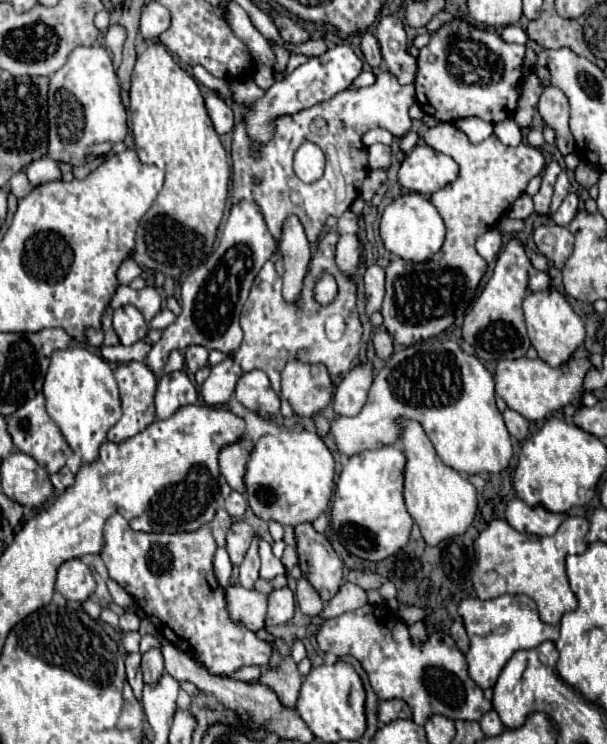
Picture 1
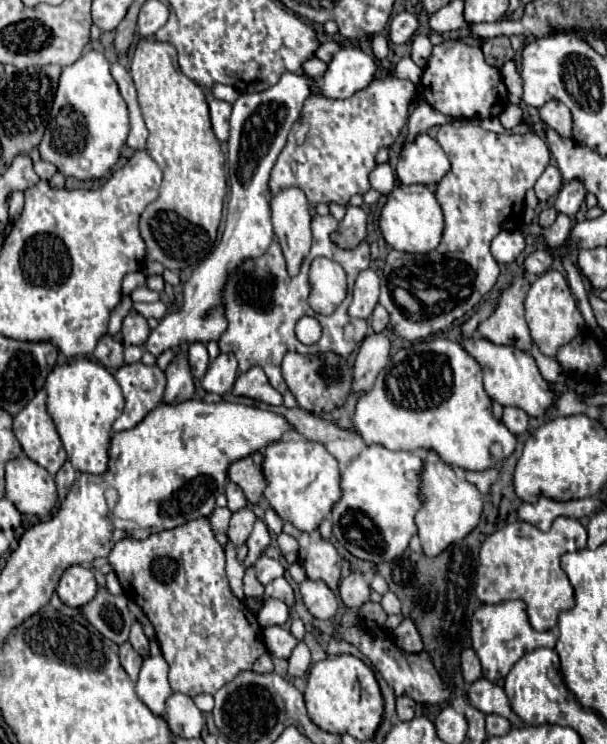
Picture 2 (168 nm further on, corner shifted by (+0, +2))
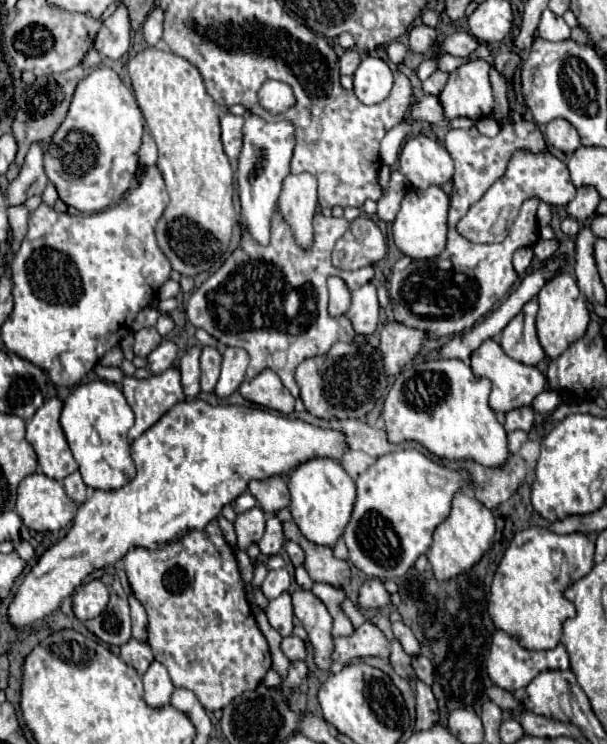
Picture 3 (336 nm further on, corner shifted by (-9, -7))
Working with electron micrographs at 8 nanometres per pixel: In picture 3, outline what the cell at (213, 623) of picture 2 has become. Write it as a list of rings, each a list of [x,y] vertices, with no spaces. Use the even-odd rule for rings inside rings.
[[[216,519],[208,523],[206,531],[194,529],[194,531],[190,531],[190,533],[186,533],[182,539],[172,541],[172,543],[160,547],[160,549],[150,551],[150,549],[136,547],[136,549],[132,549],[132,551],[128,551],[128,553],[124,555],[122,565],[124,565],[124,571],[126,571],[126,577],[128,577],[128,581],[130,581],[130,587],[132,587],[134,597],[142,603],[142,607],[144,607],[146,613],[148,613],[148,643],[150,643],[150,647],[152,647],[152,653],[154,653],[156,661],[160,661],[160,663],[168,669],[170,679],[172,679],[172,683],[174,683],[176,687],[182,687],[182,689],[192,691],[192,693],[198,697],[198,701],[202,703],[202,707],[204,707],[206,711],[222,709],[222,707],[228,705],[234,697],[242,695],[246,689],[256,689],[256,687],[258,687],[258,683],[262,681],[262,677],[266,675],[266,671],[272,667],[270,649],[268,649],[268,641],[266,641],[266,637],[262,635],[260,627],[256,625],[256,619],[254,619],[254,615],[252,615],[252,611],[250,611],[250,605],[248,605],[248,601],[246,601],[246,593],[244,593],[244,585],[242,585],[242,579],[240,579],[240,571],[238,571],[238,563],[236,563],[234,551],[232,551],[232,547],[224,541],[222,531],[220,531]]]

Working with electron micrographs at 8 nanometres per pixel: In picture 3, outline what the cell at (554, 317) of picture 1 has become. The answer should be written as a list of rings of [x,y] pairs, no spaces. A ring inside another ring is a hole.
[[[558,273],[546,289],[540,289],[538,293],[538,315],[536,315],[536,329],[538,329],[538,339],[542,349],[550,359],[560,357],[572,343],[584,337],[588,325],[590,325],[590,311],[588,311],[588,301],[582,297],[576,281],[568,273]]]

